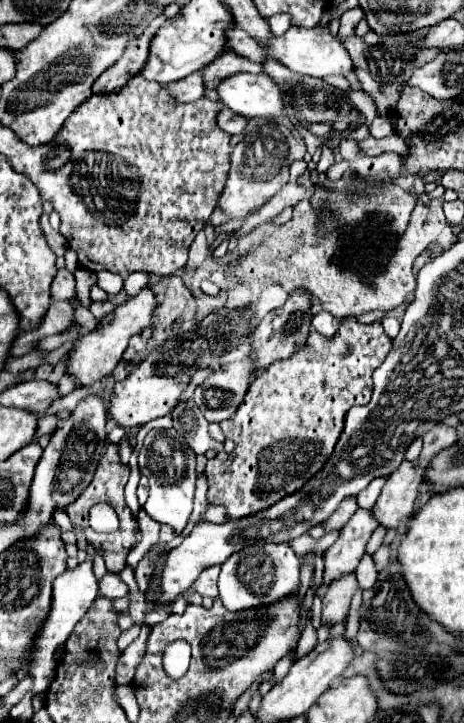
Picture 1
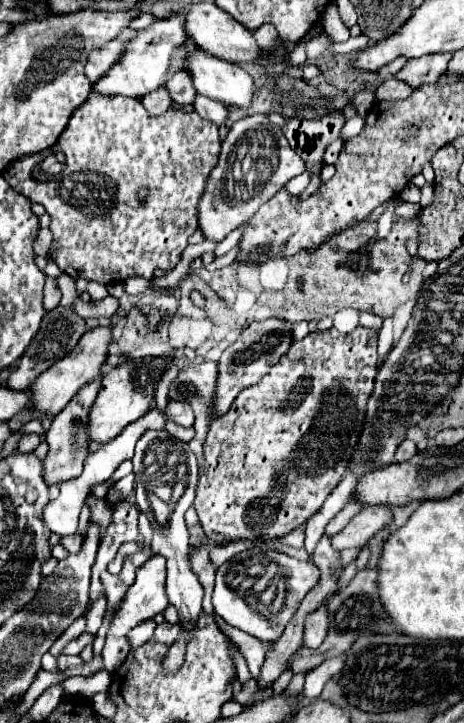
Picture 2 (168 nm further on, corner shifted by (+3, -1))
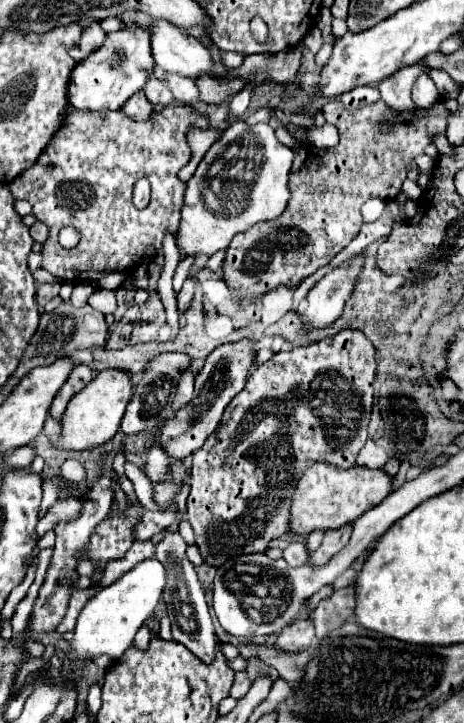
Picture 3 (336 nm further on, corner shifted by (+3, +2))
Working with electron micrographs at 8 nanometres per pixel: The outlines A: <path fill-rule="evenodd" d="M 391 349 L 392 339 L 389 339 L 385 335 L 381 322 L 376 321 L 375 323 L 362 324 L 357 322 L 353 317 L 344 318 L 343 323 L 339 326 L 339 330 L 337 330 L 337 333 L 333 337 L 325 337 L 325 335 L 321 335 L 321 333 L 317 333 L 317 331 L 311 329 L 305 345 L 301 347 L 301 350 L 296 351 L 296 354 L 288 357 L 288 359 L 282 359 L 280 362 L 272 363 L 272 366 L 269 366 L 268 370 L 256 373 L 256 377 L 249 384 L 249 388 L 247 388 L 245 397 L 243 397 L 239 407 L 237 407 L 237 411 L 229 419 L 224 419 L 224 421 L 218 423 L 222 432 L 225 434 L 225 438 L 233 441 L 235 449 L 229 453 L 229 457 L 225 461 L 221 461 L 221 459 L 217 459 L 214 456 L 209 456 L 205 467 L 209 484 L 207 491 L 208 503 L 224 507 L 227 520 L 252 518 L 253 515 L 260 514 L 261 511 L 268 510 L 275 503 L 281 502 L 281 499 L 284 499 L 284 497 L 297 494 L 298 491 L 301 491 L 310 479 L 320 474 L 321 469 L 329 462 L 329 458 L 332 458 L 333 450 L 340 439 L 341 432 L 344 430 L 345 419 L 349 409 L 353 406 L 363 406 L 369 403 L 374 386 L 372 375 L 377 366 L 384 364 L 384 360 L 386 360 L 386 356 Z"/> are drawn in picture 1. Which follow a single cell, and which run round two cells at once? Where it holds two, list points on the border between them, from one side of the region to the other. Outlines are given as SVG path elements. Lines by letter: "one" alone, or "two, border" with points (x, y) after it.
A: one

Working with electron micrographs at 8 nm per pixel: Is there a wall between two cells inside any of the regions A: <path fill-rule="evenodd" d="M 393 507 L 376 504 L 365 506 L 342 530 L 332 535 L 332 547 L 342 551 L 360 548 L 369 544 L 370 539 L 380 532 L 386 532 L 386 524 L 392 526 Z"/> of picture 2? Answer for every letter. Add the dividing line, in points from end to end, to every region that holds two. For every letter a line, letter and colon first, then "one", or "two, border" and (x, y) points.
A: one

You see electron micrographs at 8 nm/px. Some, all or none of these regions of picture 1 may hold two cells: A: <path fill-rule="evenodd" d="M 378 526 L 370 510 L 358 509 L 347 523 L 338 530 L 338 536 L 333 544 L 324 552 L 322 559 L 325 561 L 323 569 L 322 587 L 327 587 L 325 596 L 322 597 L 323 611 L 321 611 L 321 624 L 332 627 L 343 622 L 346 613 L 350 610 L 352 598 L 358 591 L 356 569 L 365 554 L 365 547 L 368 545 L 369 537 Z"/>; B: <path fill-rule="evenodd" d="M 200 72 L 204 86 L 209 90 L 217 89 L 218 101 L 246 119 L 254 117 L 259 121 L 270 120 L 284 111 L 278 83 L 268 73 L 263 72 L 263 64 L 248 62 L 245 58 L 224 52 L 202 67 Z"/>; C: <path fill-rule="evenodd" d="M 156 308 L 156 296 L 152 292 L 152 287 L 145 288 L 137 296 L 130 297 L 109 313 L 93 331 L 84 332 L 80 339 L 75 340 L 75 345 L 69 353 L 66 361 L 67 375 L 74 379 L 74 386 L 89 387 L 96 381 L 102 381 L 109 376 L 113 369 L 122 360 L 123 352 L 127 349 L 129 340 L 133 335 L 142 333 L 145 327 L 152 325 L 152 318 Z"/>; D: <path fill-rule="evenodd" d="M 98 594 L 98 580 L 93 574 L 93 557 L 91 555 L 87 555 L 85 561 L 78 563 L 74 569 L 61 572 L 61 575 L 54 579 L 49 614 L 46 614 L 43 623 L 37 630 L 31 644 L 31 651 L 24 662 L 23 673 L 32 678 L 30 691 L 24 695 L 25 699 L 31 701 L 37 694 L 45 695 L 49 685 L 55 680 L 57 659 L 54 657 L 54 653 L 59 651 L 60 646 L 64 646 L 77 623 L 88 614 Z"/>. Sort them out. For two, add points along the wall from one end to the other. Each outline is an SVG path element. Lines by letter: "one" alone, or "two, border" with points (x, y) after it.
A: two, border (355, 573), (345, 574), (326, 586)
B: two, border (262, 72), (234, 71), (221, 79), (217, 83), (216, 88)
C: one
D: one

